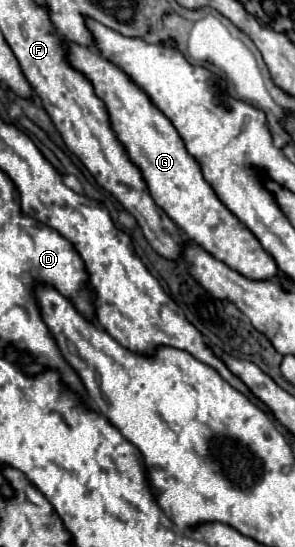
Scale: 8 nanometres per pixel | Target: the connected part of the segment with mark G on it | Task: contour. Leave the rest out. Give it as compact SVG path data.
M69 43L69 51L73 51L73 55L69 55L69 63L73 63L73 67L77 67L93 83L95 93L107 105L111 125L133 163L137 163L141 169L155 203L175 221L187 239L247 279L277 279L279 269L275 259L261 247L257 237L221 203L221 199L205 181L197 159L187 153L183 139L177 135L177 129L151 103L149 95L145 95L145 91L141 91L119 67L103 59L93 47Z

